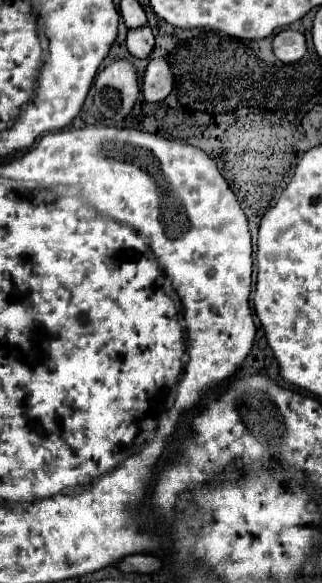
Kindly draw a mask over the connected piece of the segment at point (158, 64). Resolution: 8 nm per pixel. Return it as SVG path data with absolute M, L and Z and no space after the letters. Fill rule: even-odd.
M151 59L143 77L143 97L147 103L159 103L173 91L173 75L165 59Z

